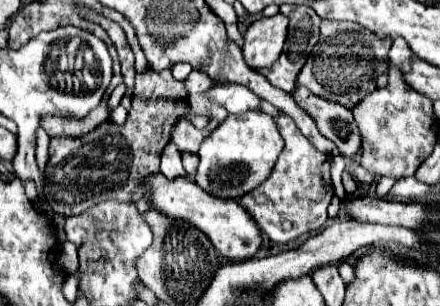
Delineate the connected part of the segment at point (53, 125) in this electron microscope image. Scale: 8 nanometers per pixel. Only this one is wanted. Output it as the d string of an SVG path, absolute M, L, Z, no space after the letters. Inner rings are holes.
M87 21L87 24L88 31L103 40L107 45L109 53L113 59L113 76L100 105L93 109L85 118L78 119L72 115L66 117L45 116L45 118L41 120L41 128L43 128L51 138L61 136L80 138L93 131L97 126L103 123L103 120L108 120L110 112L108 110L107 102L114 88L123 82L118 55L115 46L110 41L107 33L98 24L89 21Z

